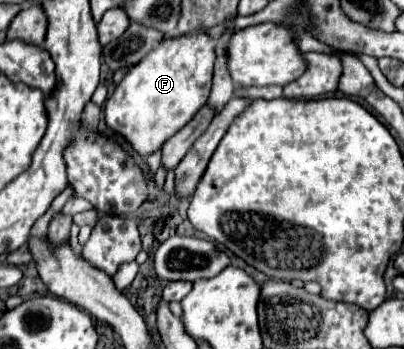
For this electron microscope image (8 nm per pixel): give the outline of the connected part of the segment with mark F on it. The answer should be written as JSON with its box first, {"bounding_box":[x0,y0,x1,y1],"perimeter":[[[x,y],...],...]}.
{"bounding_box":[106,29,216,157],"perimeter":[[[202,29],[162,41],[162,45],[154,47],[140,63],[134,65],[134,69],[126,73],[114,95],[106,99],[106,125],[122,135],[140,157],[160,151],[162,145],[178,133],[178,129],[182,129],[200,107],[206,105],[214,61],[216,53],[212,39],[202,33]]]}

